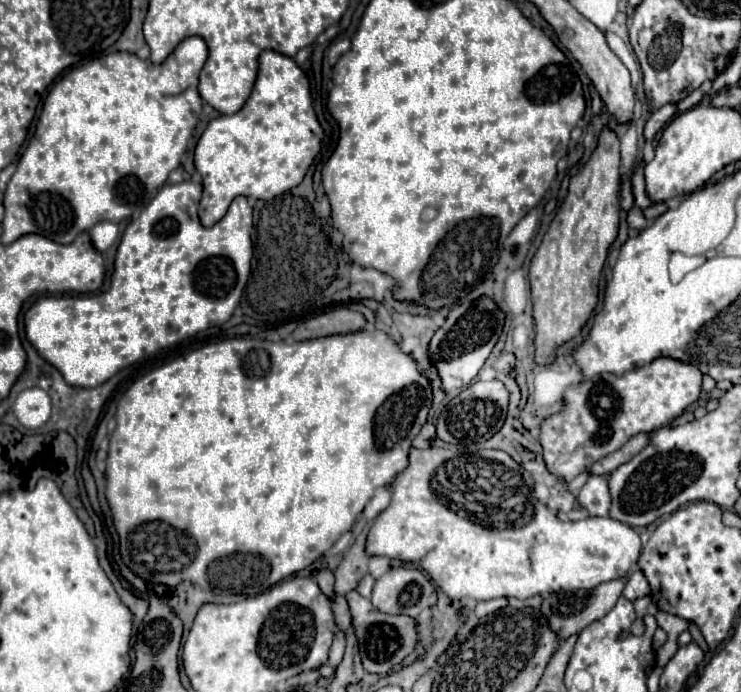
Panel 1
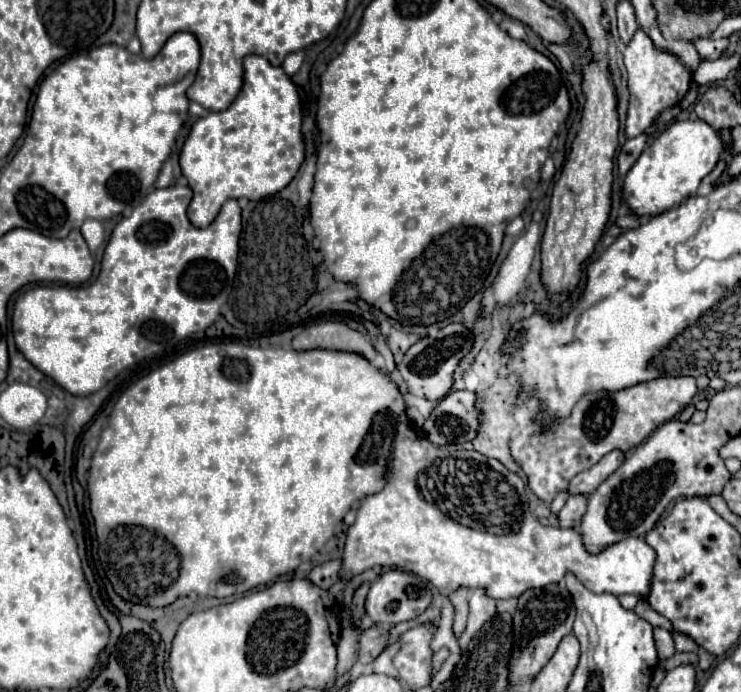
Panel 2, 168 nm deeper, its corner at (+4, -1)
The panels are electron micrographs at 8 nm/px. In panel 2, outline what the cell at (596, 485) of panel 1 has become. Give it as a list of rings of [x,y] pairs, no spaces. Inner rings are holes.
[[[571,494],[569,500],[565,502],[563,510],[557,514],[559,516],[559,526],[561,528],[581,528],[581,518],[585,516],[587,510],[587,496],[583,494]]]

